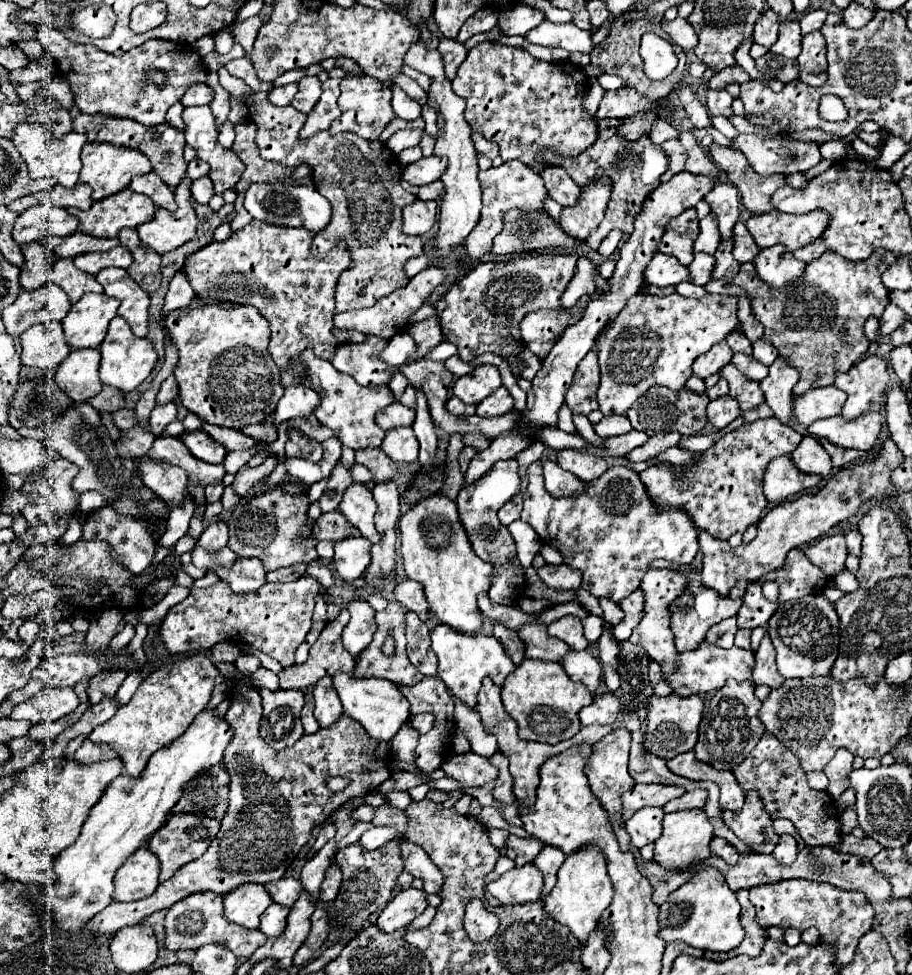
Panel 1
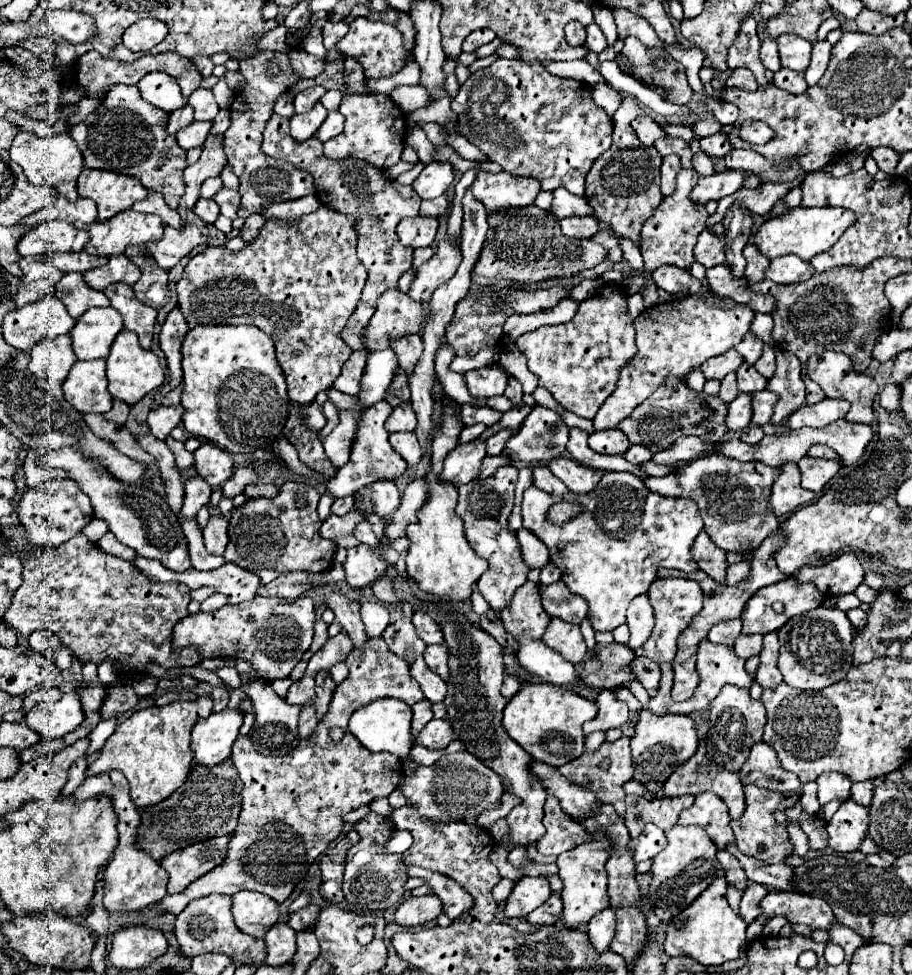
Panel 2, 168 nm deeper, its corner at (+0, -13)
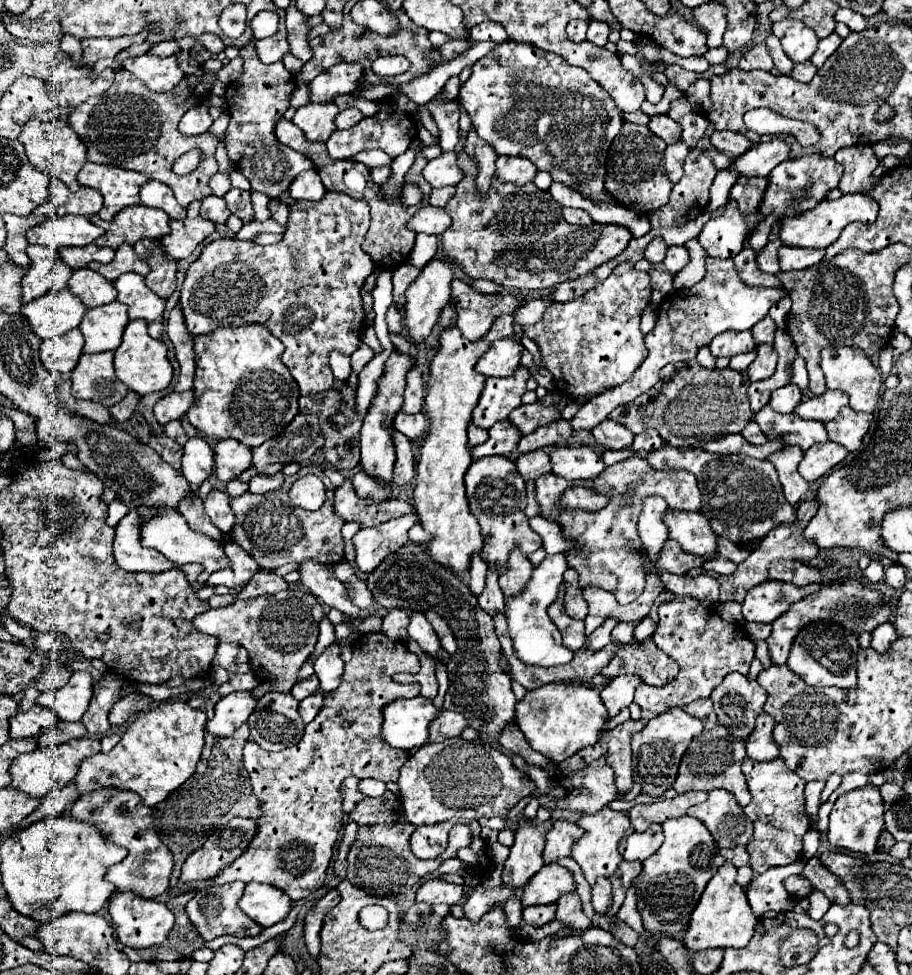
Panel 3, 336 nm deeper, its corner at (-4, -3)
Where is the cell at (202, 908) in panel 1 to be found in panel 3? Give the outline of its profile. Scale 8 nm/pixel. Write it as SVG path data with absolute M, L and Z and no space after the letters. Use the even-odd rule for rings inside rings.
M234 881L234 883L226 883L226 885L208 885L208 887L200 889L192 901L188 901L186 913L204 941L212 941L220 935L236 935L236 937L260 935L262 927L254 919L244 915L242 909L238 907L238 899L242 897L242 893L244 893L244 883Z

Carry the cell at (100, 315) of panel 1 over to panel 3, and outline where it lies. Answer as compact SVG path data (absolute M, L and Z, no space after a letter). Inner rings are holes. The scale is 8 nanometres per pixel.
M118 301L88 309L80 323L80 331L86 339L84 353L116 351L122 343L122 333L128 323L130 319L126 313L126 305Z

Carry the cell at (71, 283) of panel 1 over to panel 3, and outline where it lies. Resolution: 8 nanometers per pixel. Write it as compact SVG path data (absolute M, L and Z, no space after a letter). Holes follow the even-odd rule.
M76 269L68 281L68 289L82 299L82 303L90 307L100 307L116 301L116 287L112 281L104 279L100 273L92 269Z

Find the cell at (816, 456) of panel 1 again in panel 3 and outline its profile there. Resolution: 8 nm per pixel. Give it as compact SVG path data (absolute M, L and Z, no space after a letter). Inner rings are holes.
M832 441L814 445L804 453L804 459L800 461L800 475L812 483L812 481L824 477L840 461L844 461L846 455L848 455L846 447L836 445Z

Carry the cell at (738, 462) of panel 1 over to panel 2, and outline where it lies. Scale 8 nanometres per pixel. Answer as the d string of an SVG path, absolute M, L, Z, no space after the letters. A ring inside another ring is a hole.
M708 453L698 457L666 477L648 477L644 483L650 491L664 497L692 499L702 515L704 531L724 551L752 553L760 547L762 539L778 529L778 519L772 513L768 499L774 479L780 475L780 467L770 467L758 461L738 461L720 453Z

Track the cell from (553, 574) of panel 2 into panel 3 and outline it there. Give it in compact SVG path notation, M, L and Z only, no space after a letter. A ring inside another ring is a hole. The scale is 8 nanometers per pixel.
M546 555L546 559L534 567L534 573L530 577L530 583L518 597L510 597L504 607L504 615L508 619L510 637L514 641L516 657L526 665L538 665L538 667L558 667L572 661L574 653L562 645L560 631L556 625L552 625L546 609L552 605L552 601L558 597L558 587L562 583L562 575L568 569L564 555Z

